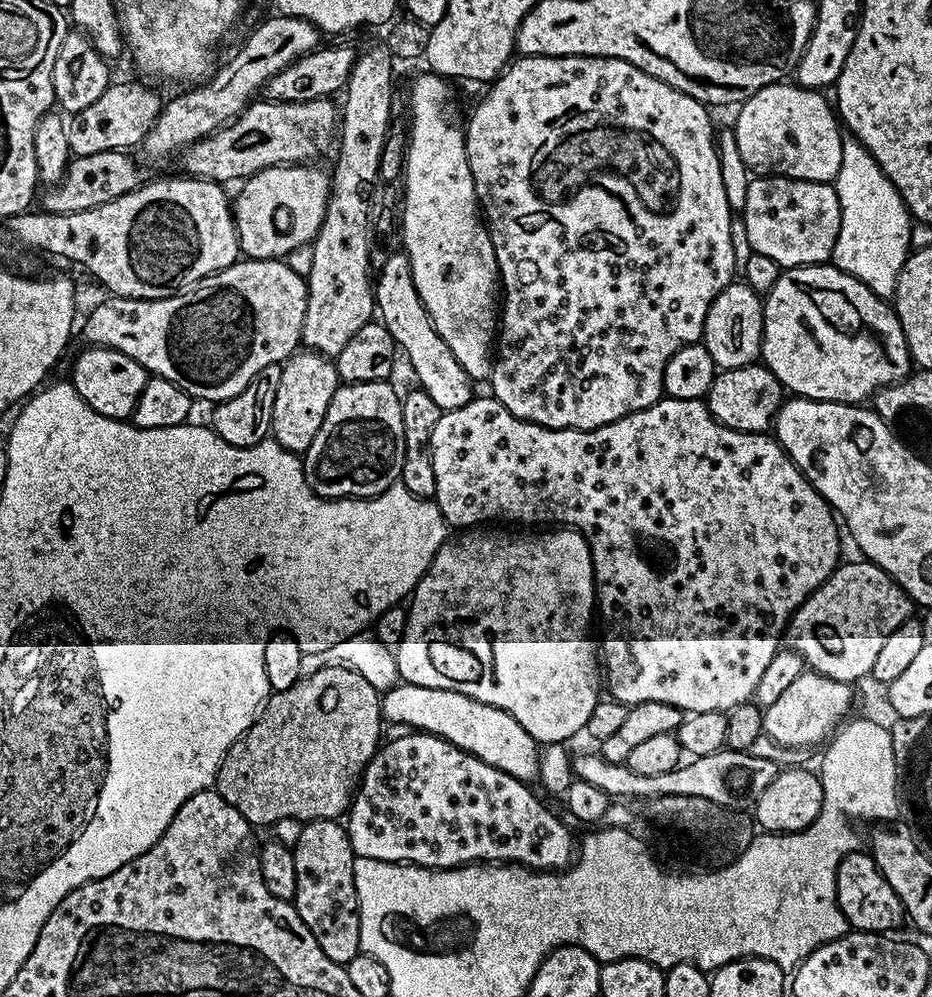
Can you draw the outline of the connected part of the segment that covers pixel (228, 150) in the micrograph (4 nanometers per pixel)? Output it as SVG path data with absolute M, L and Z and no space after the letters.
M257 99L255 102L248 105L235 120L227 123L222 128L217 128L216 131L211 132L209 136L203 136L201 140L195 140L192 144L188 145L187 148L183 149L179 153L178 159L185 173L189 176L197 177L201 180L214 180L217 184L224 186L227 185L227 180L237 180L237 182L243 181L245 178L252 176L256 172L261 172L264 168L275 168L277 166L287 166L289 164L298 164L301 166L307 165L309 162L316 162L316 159L327 150L328 147L333 147L334 141L338 136L338 108L332 105L331 99L318 99L314 101L306 101L301 104L283 104L276 103L268 99Z

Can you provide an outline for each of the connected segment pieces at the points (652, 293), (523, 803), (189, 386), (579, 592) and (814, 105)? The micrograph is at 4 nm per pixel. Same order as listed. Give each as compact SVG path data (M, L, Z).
M520 56L507 71L496 77L489 88L492 89L485 94L484 101L473 110L472 117L469 118L468 124L466 123L464 145L466 146L466 158L470 162L470 170L474 178L476 198L494 246L498 280L502 285L502 311L498 316L498 343L494 348L490 392L495 400L502 402L502 406L506 406L506 410L510 410L510 414L514 414L519 420L529 420L532 424L542 425L543 428L579 428L581 432L591 432L593 428L613 424L614 421L620 420L632 412L646 410L662 399L666 362L670 362L670 358L674 358L674 354L678 354L678 350L682 350L682 346L701 343L706 314L710 310L714 298L725 286L733 283L732 271L735 268L737 271L738 268L736 248L732 245L734 213L726 202L726 186L722 186L720 154L717 141L714 139L714 128L712 132L712 120L708 117L709 109L699 100L695 100L693 96L688 96L674 86L638 70L638 66L625 60L615 60L609 56Z
M409 731L408 736L396 736L392 741L381 743L376 749L372 760L364 768L359 785L352 797L352 806L346 813L346 831L352 851L362 859L376 859L386 863L420 865L431 869L458 869L461 865L475 865L477 862L511 862L516 866L523 866L533 870L563 870L573 863L574 840L573 829L567 828L559 815L551 812L534 793L525 781L514 778L486 762L482 762L474 754L454 746L450 741L440 736L433 736L430 732Z
M237 259L235 264L202 278L183 292L157 300L127 300L109 295L88 316L84 336L92 346L113 348L134 358L153 376L161 376L179 386L193 401L229 400L242 390L266 366L283 365L301 347L302 318L306 318L308 286L287 262L275 260Z
M560 526L555 530L540 530L537 531L540 532L537 536L503 536L500 532L488 531L492 530L472 530L467 534L457 535L460 537L453 544L452 541L443 544L436 551L426 575L411 593L412 608L407 609L406 630L394 648L400 680L413 684L413 689L416 690L437 688L466 694L478 702L509 712L523 726L526 734L533 736L541 745L568 742L575 732L583 733L587 729L590 714L602 698L602 664L598 659L597 645L595 648L588 637L588 627L594 624L596 608L596 579L592 569L592 551L588 545L588 537L567 526Z
M769 86L758 90L755 96L739 105L734 123L738 150L742 154L742 162L749 170L760 174L774 176L790 176L805 180L827 181L835 177L836 169L842 166L842 135L836 132L838 116L835 111L828 112L830 100L824 94L814 94L811 88L791 86Z

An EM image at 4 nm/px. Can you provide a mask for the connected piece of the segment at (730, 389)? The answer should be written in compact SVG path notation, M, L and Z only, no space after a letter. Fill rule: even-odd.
M763 363L747 364L741 368L717 371L710 386L706 403L710 414L719 424L739 432L767 433L773 427L776 412L786 399L786 389Z

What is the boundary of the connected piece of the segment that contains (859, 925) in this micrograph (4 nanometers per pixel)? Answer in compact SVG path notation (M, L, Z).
M857 850L846 854L838 866L836 875L836 901L846 918L849 929L858 932L892 934L900 923L905 923L906 913L894 886L886 882L882 870L872 861L867 851Z

